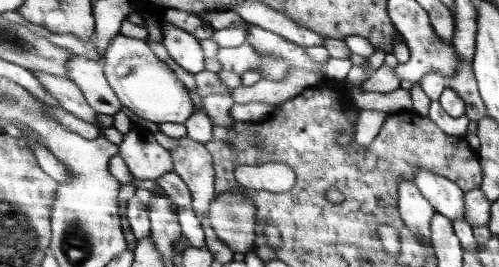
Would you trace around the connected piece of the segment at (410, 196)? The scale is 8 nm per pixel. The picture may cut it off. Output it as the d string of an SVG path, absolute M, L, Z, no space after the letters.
M410 181L398 187L398 211L404 225L425 244L431 244L430 220L436 211Z

